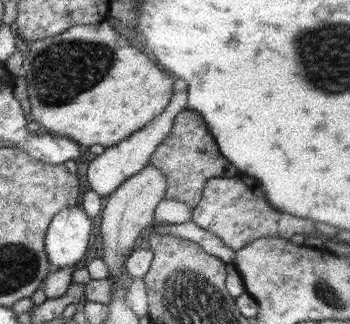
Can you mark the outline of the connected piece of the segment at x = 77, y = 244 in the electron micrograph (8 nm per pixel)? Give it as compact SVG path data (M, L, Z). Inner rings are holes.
M78 206L62 210L54 219L45 237L45 250L52 269L62 269L80 265L80 258L86 254L88 244L92 243L92 220L85 210Z

